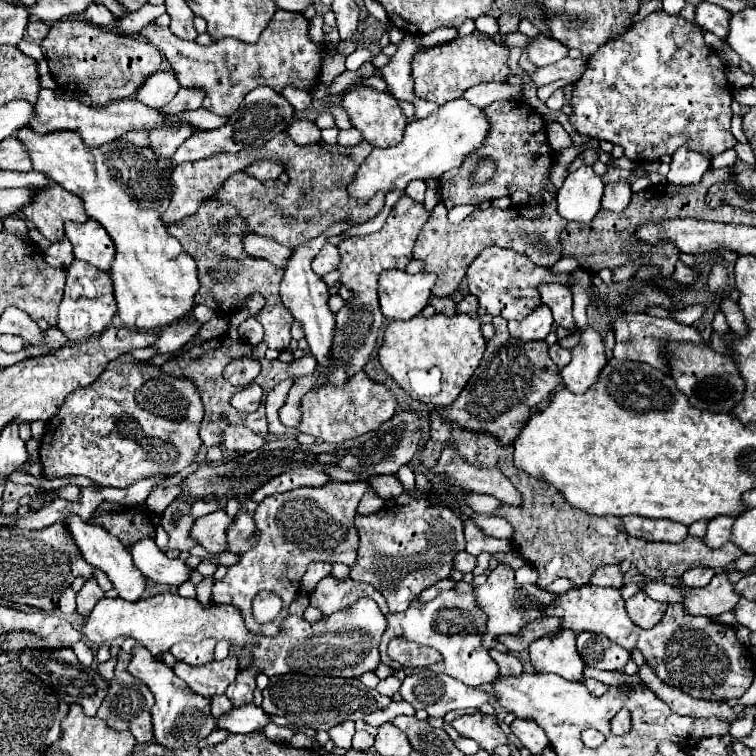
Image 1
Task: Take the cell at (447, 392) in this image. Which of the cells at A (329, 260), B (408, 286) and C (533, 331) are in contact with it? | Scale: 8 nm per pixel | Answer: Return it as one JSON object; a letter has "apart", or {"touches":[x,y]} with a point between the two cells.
{"A":"apart","B":{"touches":[405,320]},"C":"apart"}

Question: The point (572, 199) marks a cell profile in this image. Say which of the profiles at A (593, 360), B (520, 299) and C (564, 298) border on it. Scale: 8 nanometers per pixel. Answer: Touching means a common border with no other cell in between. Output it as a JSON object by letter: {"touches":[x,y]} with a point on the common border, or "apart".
{"A":"apart","B":"apart","C":"apart"}

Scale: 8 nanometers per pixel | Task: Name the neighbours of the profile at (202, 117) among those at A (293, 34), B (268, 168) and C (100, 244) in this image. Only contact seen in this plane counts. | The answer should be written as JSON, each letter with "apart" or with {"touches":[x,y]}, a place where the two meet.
{"A":{"touches":[214,112]},"B":"apart","C":"apart"}

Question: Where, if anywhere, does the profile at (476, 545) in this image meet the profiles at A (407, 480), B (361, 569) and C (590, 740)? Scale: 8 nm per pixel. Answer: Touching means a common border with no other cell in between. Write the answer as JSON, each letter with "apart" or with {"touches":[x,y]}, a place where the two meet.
{"A":"apart","B":{"touches":[463,534]},"C":"apart"}

